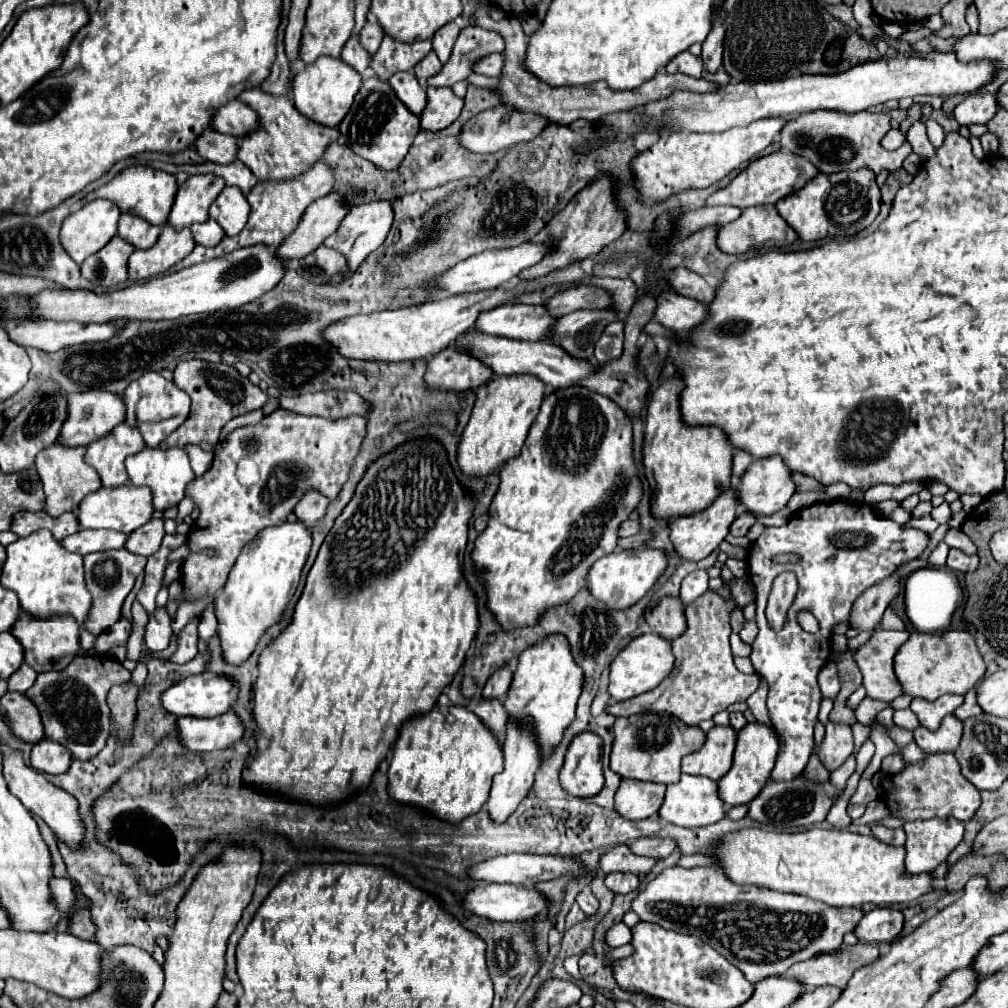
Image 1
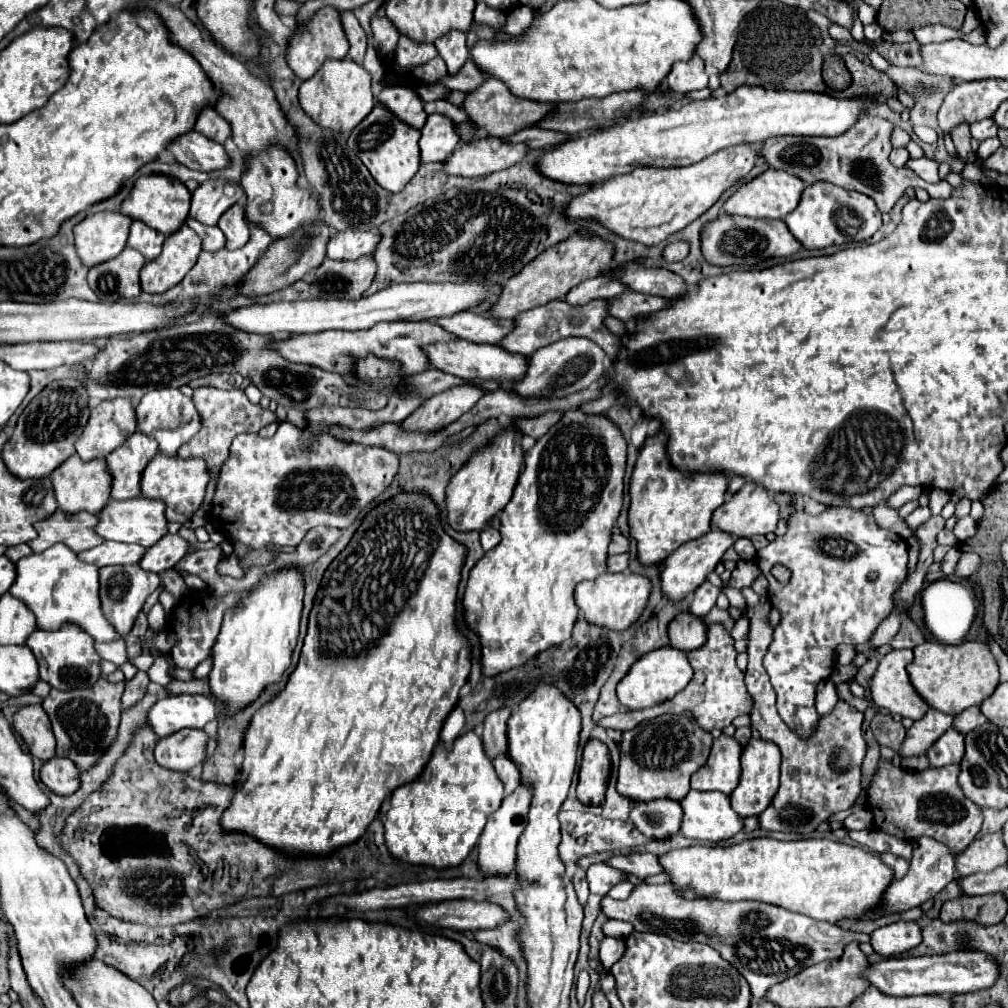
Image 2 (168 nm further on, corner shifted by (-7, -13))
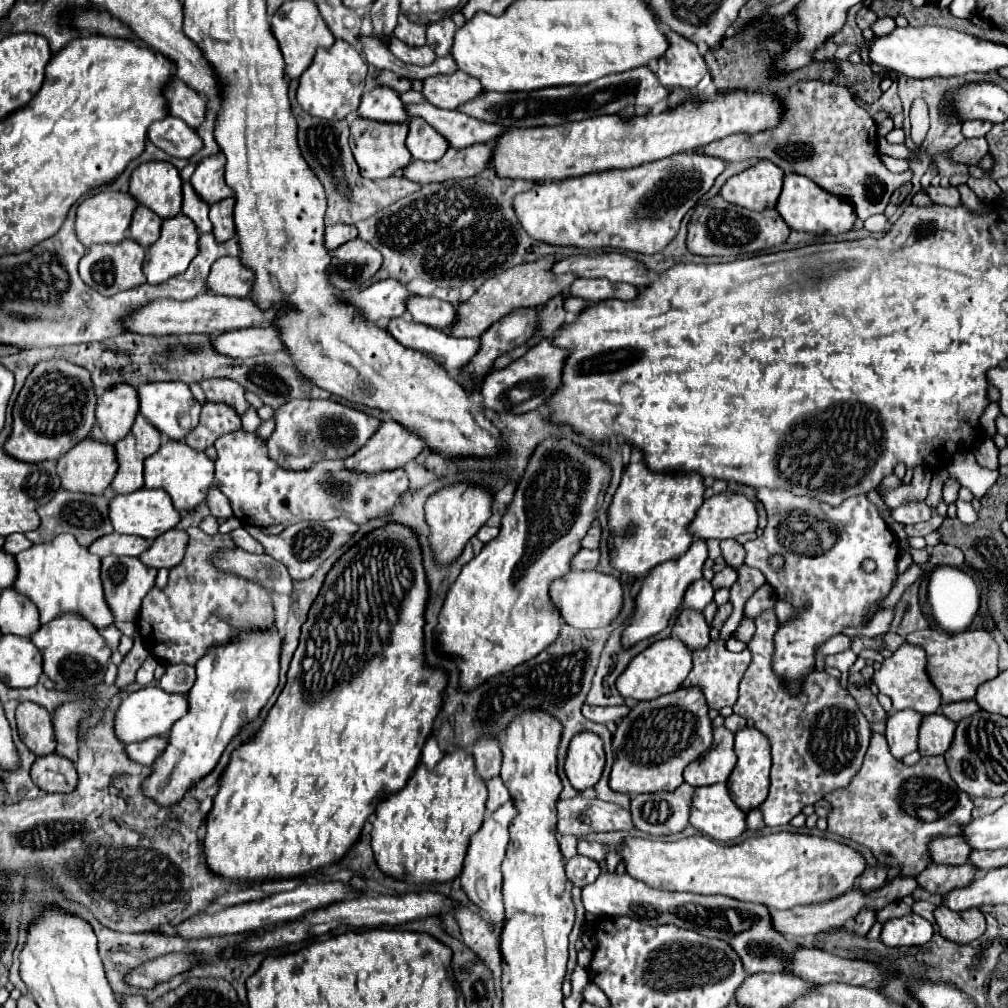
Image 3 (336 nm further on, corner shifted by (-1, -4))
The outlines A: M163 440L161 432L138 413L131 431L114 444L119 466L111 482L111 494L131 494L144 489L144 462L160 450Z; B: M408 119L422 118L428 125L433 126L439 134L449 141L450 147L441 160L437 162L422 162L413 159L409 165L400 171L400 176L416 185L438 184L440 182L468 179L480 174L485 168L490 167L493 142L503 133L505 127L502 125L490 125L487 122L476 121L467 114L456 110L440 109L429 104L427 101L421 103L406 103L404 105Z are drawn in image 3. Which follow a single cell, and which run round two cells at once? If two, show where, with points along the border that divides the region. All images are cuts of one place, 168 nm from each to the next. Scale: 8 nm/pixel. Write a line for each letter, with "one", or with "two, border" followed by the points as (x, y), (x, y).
A: one
B: two, border (492, 142), (490, 140), (477, 142), (462, 148), (450, 147)

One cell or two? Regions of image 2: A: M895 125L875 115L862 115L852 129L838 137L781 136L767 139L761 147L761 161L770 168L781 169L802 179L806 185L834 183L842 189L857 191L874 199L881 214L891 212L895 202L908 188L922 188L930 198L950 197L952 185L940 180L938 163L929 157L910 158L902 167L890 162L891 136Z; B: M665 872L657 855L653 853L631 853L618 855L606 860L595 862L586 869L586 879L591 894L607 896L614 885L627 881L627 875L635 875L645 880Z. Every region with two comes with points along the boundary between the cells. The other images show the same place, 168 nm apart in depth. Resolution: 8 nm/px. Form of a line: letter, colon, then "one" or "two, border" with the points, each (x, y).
A: two, border (906, 165), (928, 182), (936, 183), (940, 180)
B: two, border (605, 862), (620, 868), (627, 874)

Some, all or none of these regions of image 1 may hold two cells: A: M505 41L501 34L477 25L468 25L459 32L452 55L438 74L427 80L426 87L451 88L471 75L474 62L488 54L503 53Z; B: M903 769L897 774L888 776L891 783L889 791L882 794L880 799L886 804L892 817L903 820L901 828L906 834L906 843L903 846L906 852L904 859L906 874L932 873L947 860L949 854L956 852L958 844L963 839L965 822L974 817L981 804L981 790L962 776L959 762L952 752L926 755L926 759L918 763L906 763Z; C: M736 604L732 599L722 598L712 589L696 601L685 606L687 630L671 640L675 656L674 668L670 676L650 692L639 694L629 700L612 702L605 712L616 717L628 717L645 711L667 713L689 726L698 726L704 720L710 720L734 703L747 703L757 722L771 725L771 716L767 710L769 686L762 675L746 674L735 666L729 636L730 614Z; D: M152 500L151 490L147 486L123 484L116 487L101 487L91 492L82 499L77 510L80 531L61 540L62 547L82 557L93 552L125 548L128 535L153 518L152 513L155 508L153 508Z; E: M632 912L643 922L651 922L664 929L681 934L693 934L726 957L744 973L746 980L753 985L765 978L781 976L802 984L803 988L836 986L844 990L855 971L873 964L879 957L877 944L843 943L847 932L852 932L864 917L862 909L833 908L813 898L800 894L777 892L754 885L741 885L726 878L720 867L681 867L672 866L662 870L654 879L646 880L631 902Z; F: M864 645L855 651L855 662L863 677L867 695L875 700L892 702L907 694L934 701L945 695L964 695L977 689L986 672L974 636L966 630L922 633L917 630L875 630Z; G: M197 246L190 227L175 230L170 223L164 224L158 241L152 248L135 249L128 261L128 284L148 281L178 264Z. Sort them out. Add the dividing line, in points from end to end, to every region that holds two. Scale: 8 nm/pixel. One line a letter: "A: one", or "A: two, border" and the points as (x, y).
A: one
B: two, border (903, 823), (909, 820), (932, 817), (954, 817), (964, 823)
C: two, border (759, 675), (759, 684), (745, 701)
D: two, border (81, 529), (111, 528), (118, 529), (127, 535)
E: two, border (843, 943), (832, 951), (817, 953), (809, 958), (796, 961), (780, 975)
F: two, border (911, 630), (907, 640), (894, 654), (892, 664), (903, 693)
G: one

